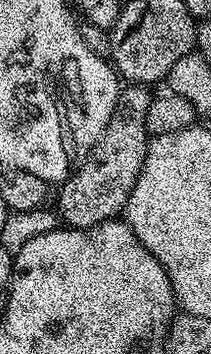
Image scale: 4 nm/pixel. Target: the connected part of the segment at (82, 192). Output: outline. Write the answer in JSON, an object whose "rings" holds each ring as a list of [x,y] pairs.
{"rings":[[[128,86],[121,91],[120,100],[116,103],[114,114],[102,130],[98,142],[86,154],[86,158],[77,166],[75,172],[59,185],[60,208],[59,219],[70,228],[93,228],[107,220],[117,219],[123,213],[126,202],[130,198],[130,190],[134,190],[134,182],[138,182],[142,166],[148,153],[149,134],[146,130],[146,110],[150,106],[153,93],[144,86]]]}

